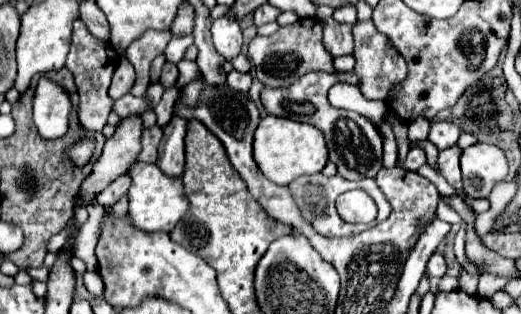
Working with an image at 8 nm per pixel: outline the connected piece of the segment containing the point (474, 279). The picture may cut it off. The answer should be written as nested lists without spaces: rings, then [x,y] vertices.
[[[476,265],[477,273],[475,275],[459,276],[459,288],[467,293],[467,295],[475,295],[477,293],[477,285],[480,276],[483,275],[483,270],[479,265]]]

